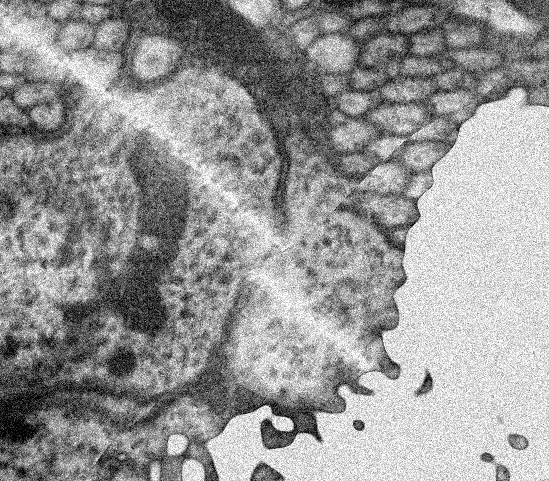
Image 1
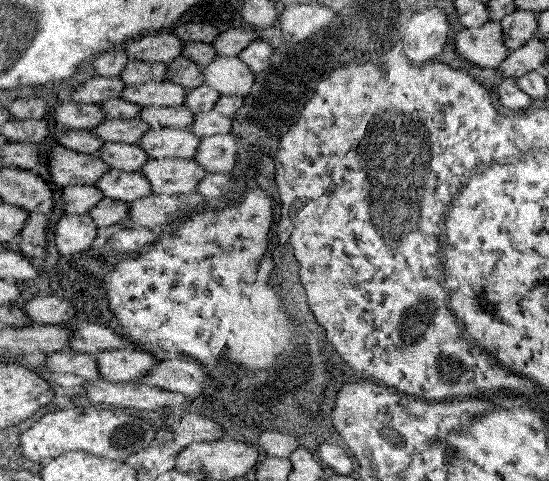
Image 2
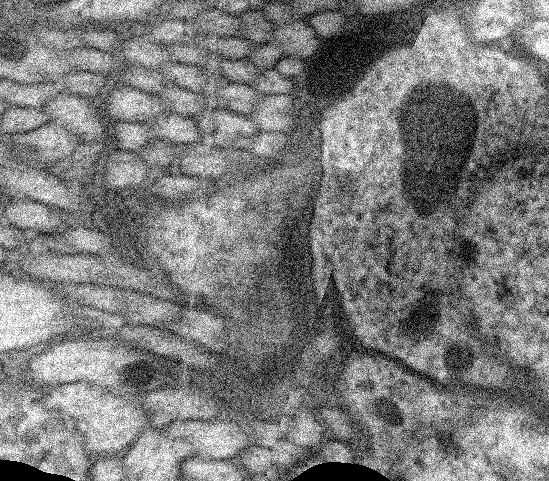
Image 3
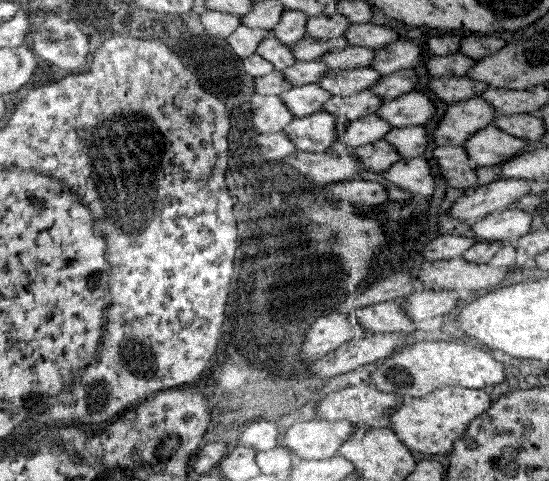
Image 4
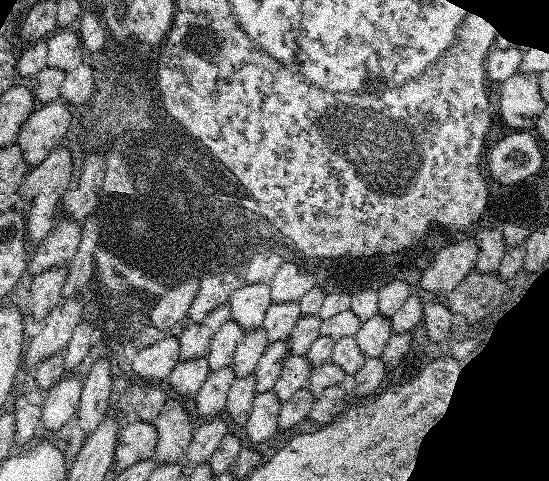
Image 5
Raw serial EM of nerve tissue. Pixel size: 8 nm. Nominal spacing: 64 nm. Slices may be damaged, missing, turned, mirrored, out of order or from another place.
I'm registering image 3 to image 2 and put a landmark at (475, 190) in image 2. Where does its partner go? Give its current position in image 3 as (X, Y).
(512, 181)

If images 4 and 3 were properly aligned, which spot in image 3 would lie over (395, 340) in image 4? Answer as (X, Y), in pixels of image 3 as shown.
(148, 336)

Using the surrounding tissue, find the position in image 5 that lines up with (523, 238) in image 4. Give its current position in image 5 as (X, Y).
(37, 419)

